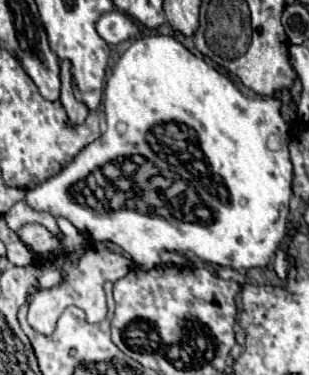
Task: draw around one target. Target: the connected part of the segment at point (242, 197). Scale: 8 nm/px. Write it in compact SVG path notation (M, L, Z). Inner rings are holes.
M168 35L142 37L142 39L134 41L134 43L122 53L118 65L114 67L112 75L108 77L108 83L106 83L106 89L104 89L104 111L106 111L106 125L108 125L108 127L106 127L106 131L102 133L102 137L96 139L96 141L92 141L86 149L82 149L82 153L78 153L78 157L74 157L74 161L70 161L70 165L64 167L60 173L56 173L54 177L46 179L46 181L40 183L40 185L36 185L34 189L28 189L24 199L26 199L26 203L28 203L32 209L36 209L36 211L46 211L46 213L50 213L50 215L54 215L54 217L58 217L58 215L60 215L60 217L66 217L76 229L86 231L88 237L90 237L92 241L110 241L110 243L122 247L124 253L128 253L128 255L132 257L132 261L134 261L136 265L144 267L144 269L152 269L152 267L160 265L160 251L176 251L176 253L182 253L182 255L192 253L192 255L196 255L196 257L200 257L200 259L204 259L204 261L208 261L208 263L216 263L216 265L222 265L222 267L232 267L232 269L236 269L236 271L250 269L250 267L264 267L264 265L270 261L272 253L280 247L280 241L288 235L288 201L290 201L290 197L292 197L292 163L290 163L290 155L288 153L291 126L282 119L280 107L282 107L282 103L280 103L280 99L276 99L276 97L256 97L256 99L244 97L244 95L232 85L232 81L230 81L226 75L220 75L220 73L218 73L214 67L210 67L204 59L192 55L192 53L190 53L182 43L178 43L174 37L168 37ZM272 133L278 135L278 137L282 139L282 145L280 145L280 149L276 149L276 151L268 149L268 145L266 145L266 141L268 141L268 137L270 137ZM148 135L154 135L154 139L150 141ZM132 155L142 155L144 159L148 159L150 163L154 163L158 169L170 169L170 175L176 175L178 179L182 179L184 183L188 183L188 189L194 191L194 199L190 199L190 203L184 205L184 203L178 203L176 197L172 197L172 201L170 201L170 205L168 205L170 209L164 207L164 211L160 211L160 207L158 207L158 219L154 219L154 207L150 207L150 205L144 205L144 207L140 207L140 209L126 209L126 207L122 207L122 209L104 209L104 207L94 209L94 207L90 207L86 201L76 201L76 199L74 199L72 187L74 187L78 181L84 181L92 171L100 169L102 165L106 165L106 163L110 163L110 161L116 161L118 157L132 157Z

